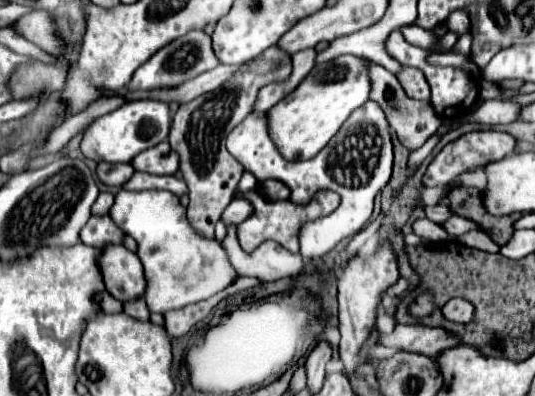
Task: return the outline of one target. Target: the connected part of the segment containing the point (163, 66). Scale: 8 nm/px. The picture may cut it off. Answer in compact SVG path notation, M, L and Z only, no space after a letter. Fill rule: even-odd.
M191 30L185 36L169 42L161 50L157 50L141 68L135 70L131 82L125 86L125 92L137 92L137 90L157 90L157 88L177 88L185 84L187 80L193 80L195 76L213 70L219 66L219 60L211 46L211 36L203 30Z

